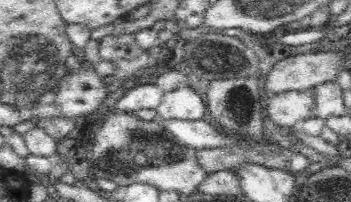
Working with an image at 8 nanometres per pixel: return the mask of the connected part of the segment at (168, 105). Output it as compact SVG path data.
M192 85L183 86L173 91L166 91L157 107L160 119L202 120L206 105Z

